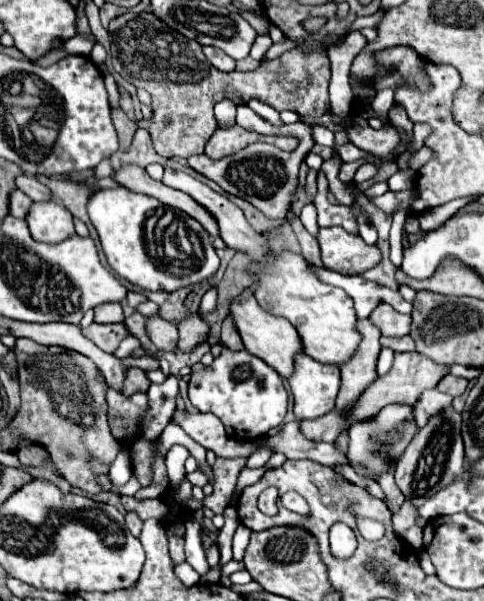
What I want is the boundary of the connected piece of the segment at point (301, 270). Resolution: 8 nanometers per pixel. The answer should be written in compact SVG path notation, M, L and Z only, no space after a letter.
M283 251L281 255L275 255L275 259L271 259L267 265L271 267L265 273L261 273L259 265L249 267L259 281L259 289L255 289L255 299L259 305L271 315L289 319L305 343L305 353L315 361L337 367L347 363L355 355L355 349L361 341L361 335L355 329L357 315L351 297L343 289L323 285L307 267L303 255Z

